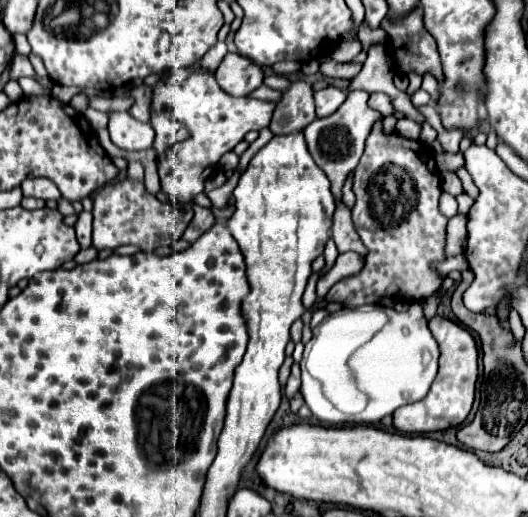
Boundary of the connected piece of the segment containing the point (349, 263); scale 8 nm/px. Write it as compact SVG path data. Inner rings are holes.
M351 252L339 254L337 260L335 260L335 264L331 266L331 270L329 270L327 274L323 274L321 280L317 282L317 298L323 300L325 294L329 292L329 288L331 288L335 282L339 282L339 280L345 278L345 276L351 276L351 274L359 272L361 266L363 266L363 260L359 258L359 254L351 254Z

